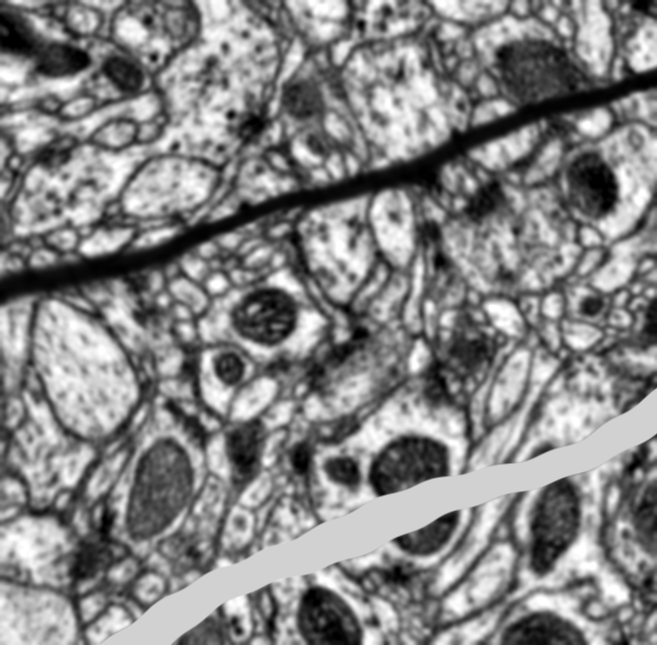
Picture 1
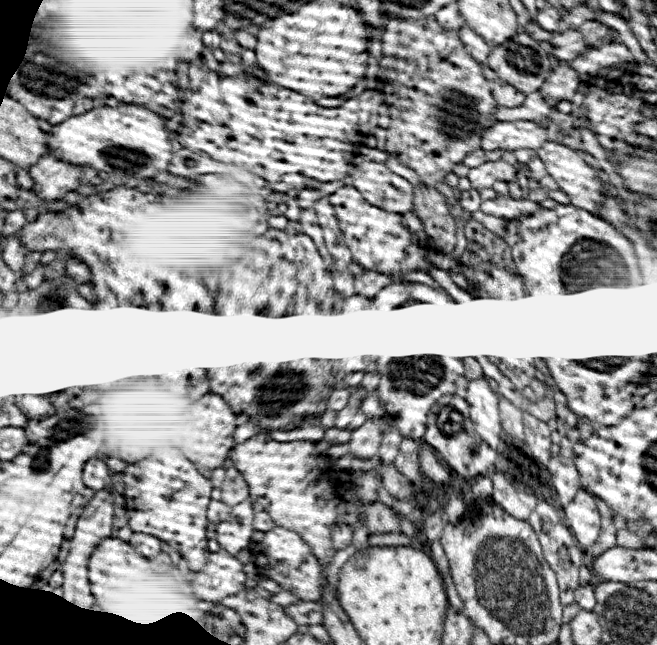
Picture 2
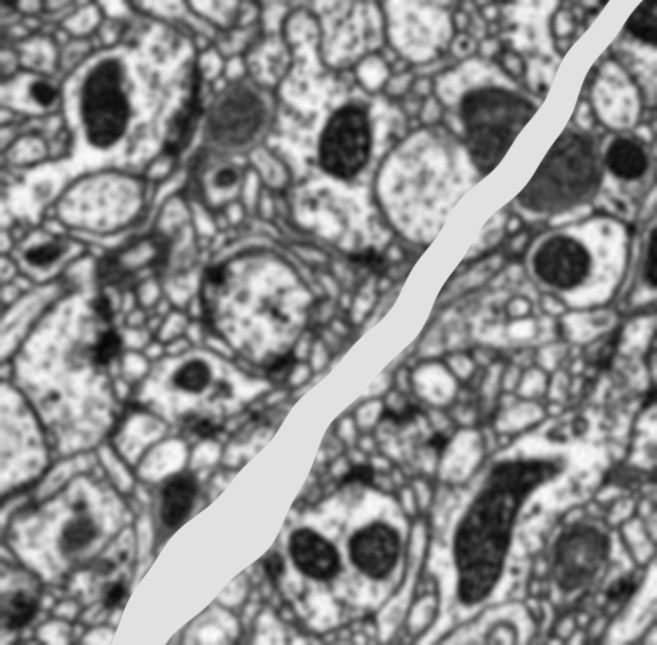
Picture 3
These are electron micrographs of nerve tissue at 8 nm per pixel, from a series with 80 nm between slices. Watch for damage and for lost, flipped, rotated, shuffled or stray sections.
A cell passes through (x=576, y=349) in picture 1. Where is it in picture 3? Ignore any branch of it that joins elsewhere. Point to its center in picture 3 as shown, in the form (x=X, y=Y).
(x=513, y=415)

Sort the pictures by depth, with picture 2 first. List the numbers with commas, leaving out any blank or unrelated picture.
2, 1, 3

